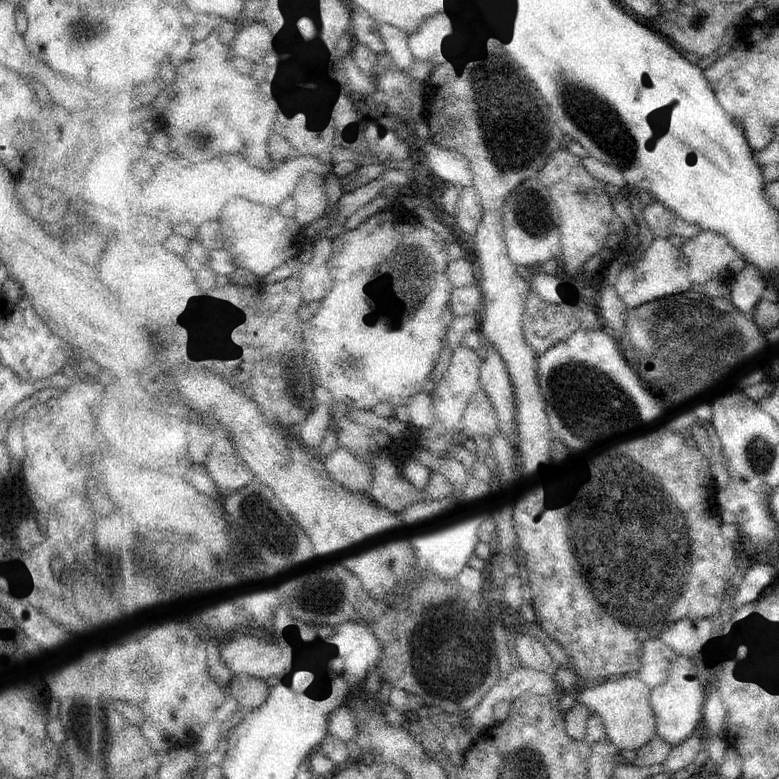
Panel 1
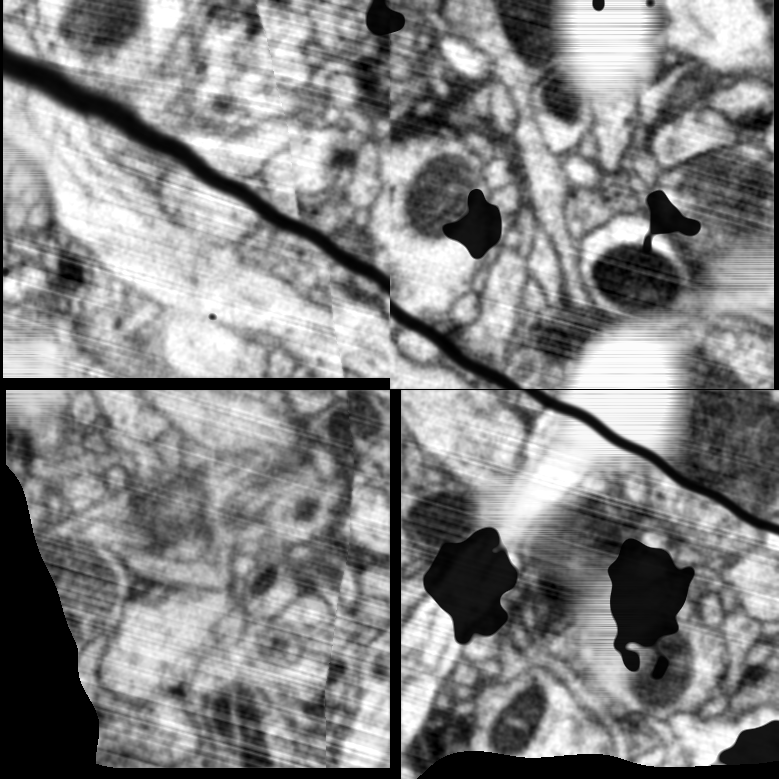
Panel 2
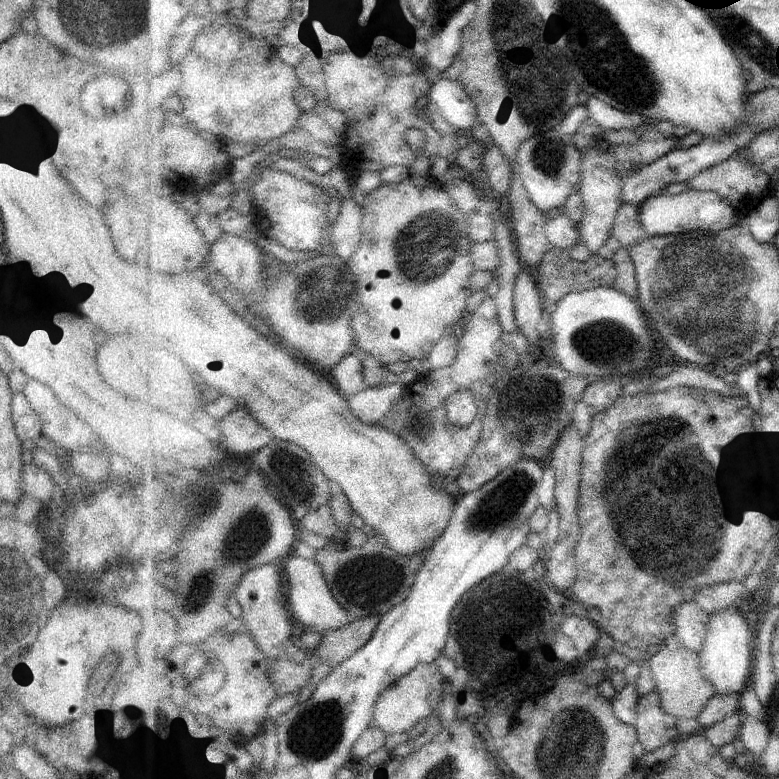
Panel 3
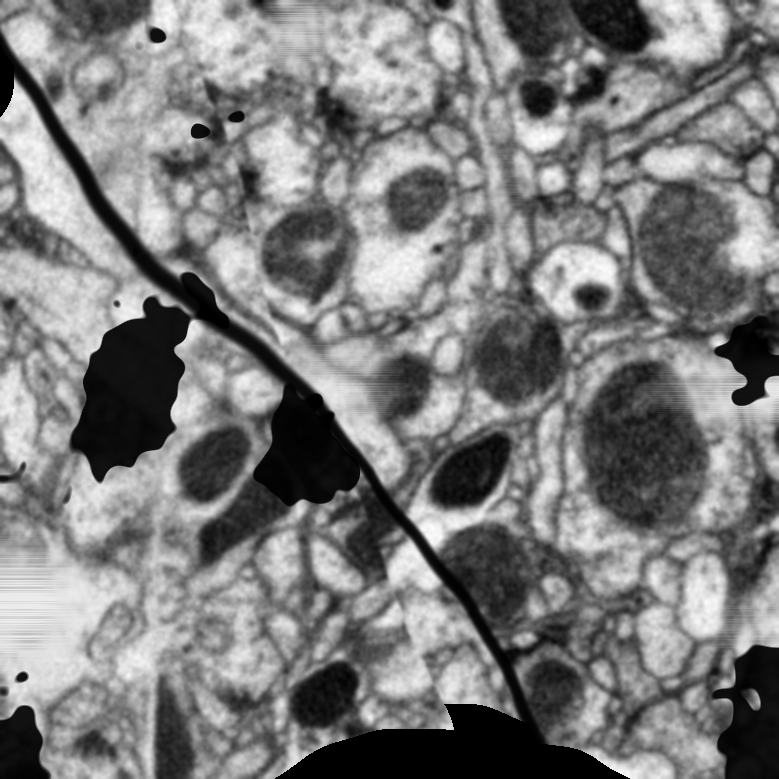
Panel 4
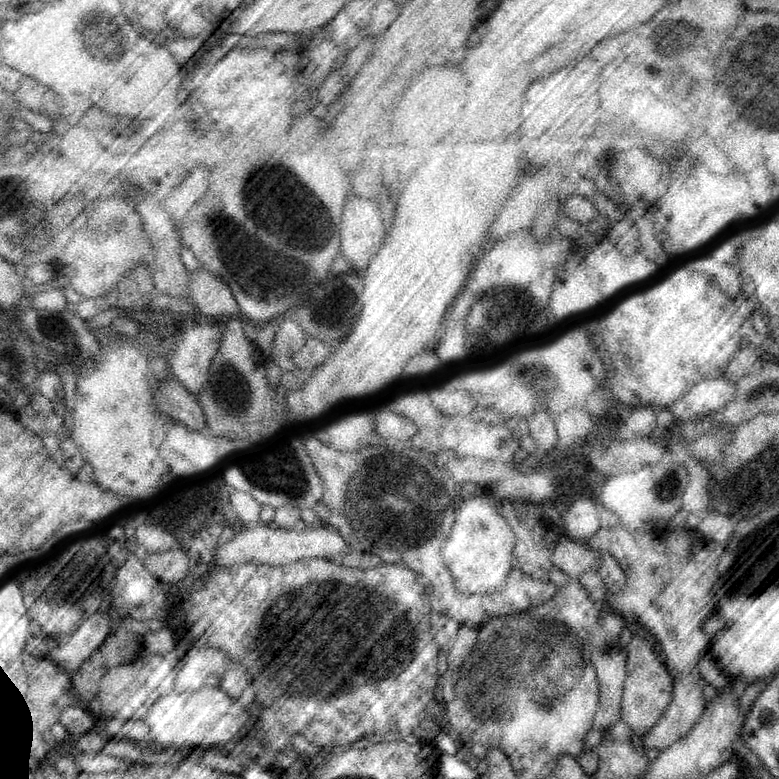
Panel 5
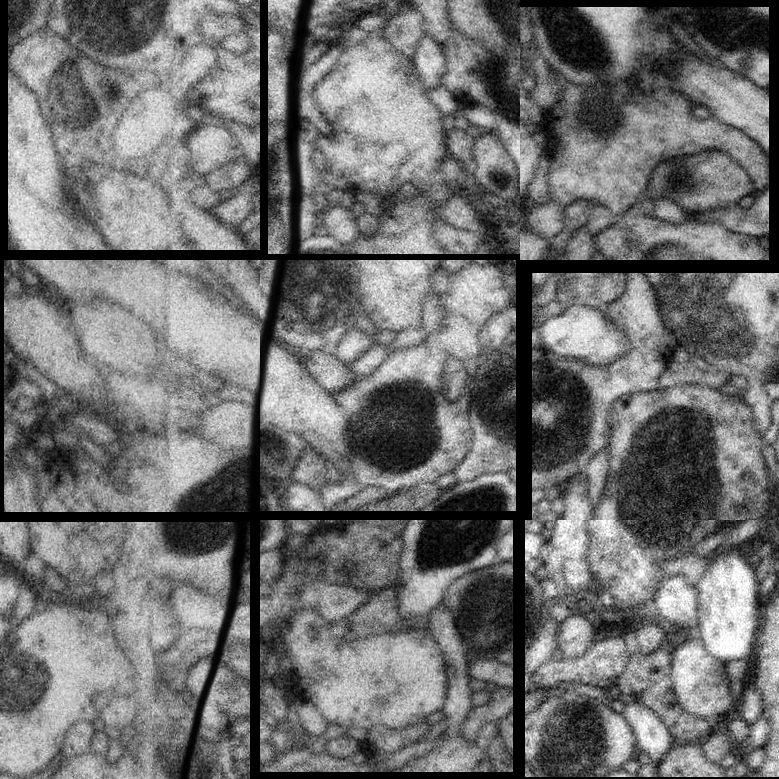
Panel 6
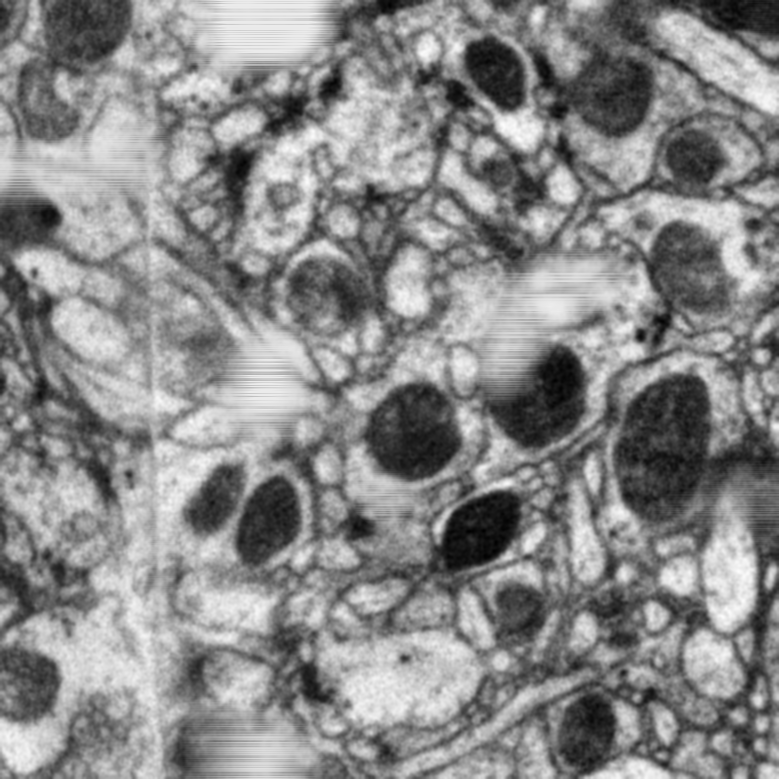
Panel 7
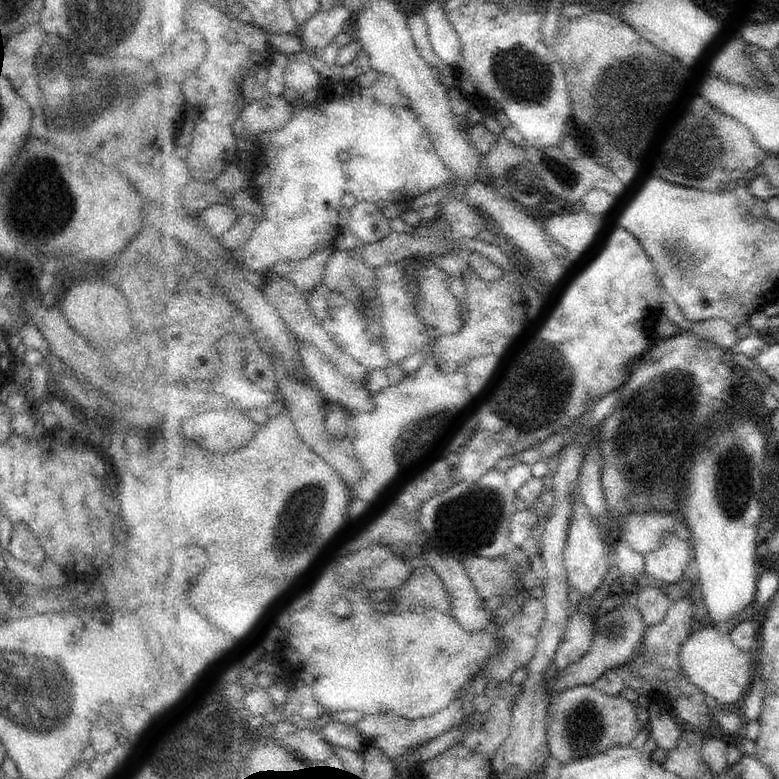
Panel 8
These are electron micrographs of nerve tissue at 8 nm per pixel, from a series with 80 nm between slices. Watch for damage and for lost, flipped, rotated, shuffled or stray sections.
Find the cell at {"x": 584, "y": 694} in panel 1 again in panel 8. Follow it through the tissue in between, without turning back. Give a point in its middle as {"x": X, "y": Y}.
{"x": 713, "y": 662}

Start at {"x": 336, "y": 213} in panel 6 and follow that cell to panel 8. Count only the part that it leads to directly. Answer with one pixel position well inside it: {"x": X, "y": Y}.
{"x": 371, "y": 225}

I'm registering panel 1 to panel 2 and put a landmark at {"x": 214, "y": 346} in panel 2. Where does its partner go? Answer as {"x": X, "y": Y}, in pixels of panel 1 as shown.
{"x": 137, "y": 414}

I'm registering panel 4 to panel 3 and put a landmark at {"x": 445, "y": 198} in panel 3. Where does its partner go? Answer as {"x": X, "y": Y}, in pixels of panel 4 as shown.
{"x": 438, "y": 147}

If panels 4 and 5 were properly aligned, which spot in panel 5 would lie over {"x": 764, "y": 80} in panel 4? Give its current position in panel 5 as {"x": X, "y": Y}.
{"x": 697, "y": 730}

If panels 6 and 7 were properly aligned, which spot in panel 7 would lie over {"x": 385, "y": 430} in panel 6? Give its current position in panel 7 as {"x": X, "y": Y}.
{"x": 404, "y": 431}

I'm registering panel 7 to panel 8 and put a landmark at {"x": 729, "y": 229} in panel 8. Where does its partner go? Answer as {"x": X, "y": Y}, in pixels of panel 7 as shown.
{"x": 733, "y": 235}

